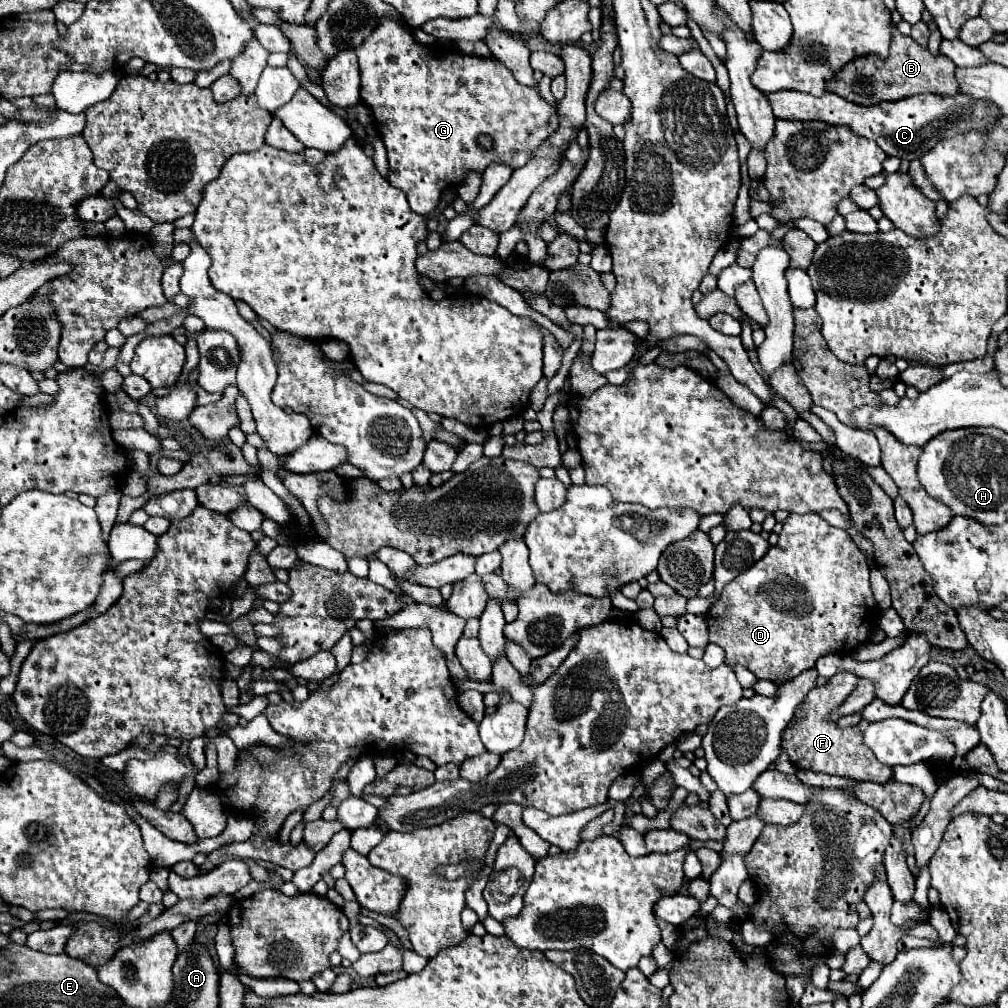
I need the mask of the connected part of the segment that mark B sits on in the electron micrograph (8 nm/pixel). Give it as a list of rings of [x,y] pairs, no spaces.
[[[897,30],[893,34],[891,42],[891,54],[887,60],[881,60],[877,56],[865,56],[857,58],[843,66],[841,72],[835,76],[835,80],[829,84],[829,92],[835,92],[837,96],[855,102],[855,104],[879,104],[883,100],[903,100],[907,96],[915,94],[947,94],[953,96],[959,92],[955,82],[955,64],[945,58],[937,56],[933,58],[927,48],[919,46],[911,36],[901,36]]]

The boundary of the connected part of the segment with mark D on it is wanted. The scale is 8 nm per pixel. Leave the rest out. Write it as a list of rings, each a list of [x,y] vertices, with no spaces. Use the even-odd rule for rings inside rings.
[[[789,514],[789,518],[783,522],[783,530],[779,534],[777,544],[771,546],[767,550],[767,556],[763,556],[759,562],[755,562],[753,568],[739,574],[731,584],[727,584],[723,588],[721,598],[709,608],[705,618],[707,618],[707,624],[709,624],[709,642],[713,642],[713,644],[717,644],[725,650],[725,662],[727,664],[741,664],[747,670],[751,670],[757,678],[777,682],[777,680],[791,680],[797,674],[813,668],[819,656],[825,656],[825,654],[845,656],[845,654],[855,652],[857,646],[863,644],[869,638],[869,632],[873,632],[873,628],[875,628],[875,608],[877,608],[877,602],[875,602],[875,598],[871,594],[871,588],[869,588],[867,558],[859,552],[859,548],[853,544],[849,534],[843,532],[841,528],[833,528],[819,514]]]

